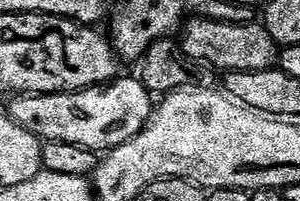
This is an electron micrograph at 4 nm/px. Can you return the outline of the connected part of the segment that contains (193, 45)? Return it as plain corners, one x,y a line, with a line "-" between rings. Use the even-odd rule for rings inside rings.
194,16
185,23
181,34
182,51
188,56
192,56
192,60
201,62
215,71
217,71
216,69
222,70
221,72
269,70
276,62
274,41
272,36
268,36
266,27
262,24
218,22
215,18

